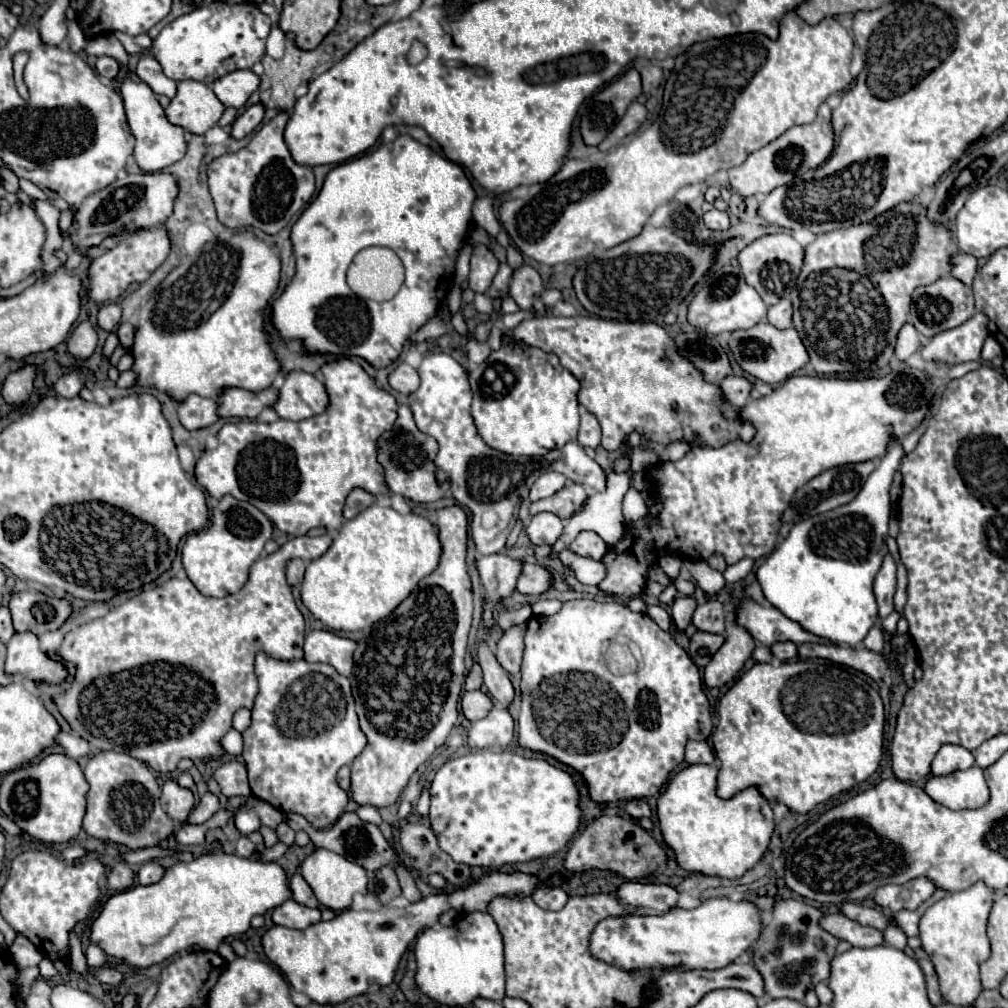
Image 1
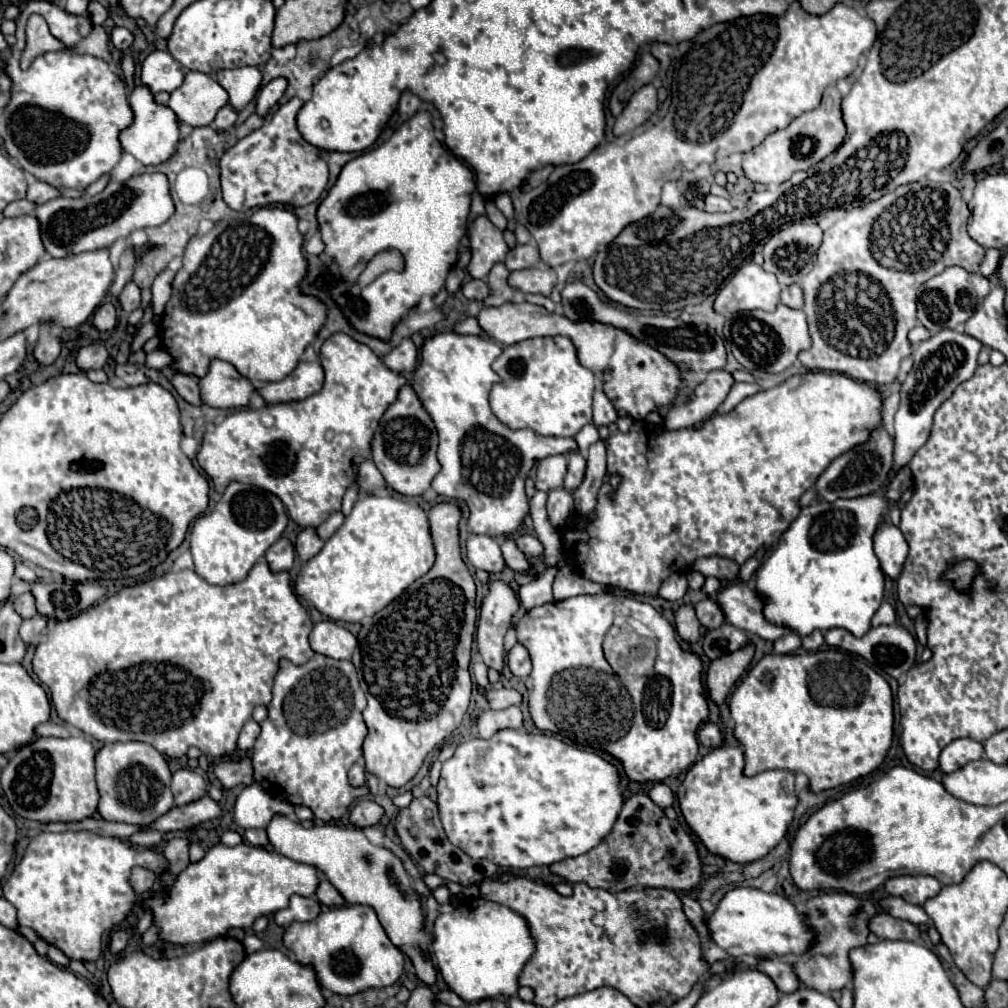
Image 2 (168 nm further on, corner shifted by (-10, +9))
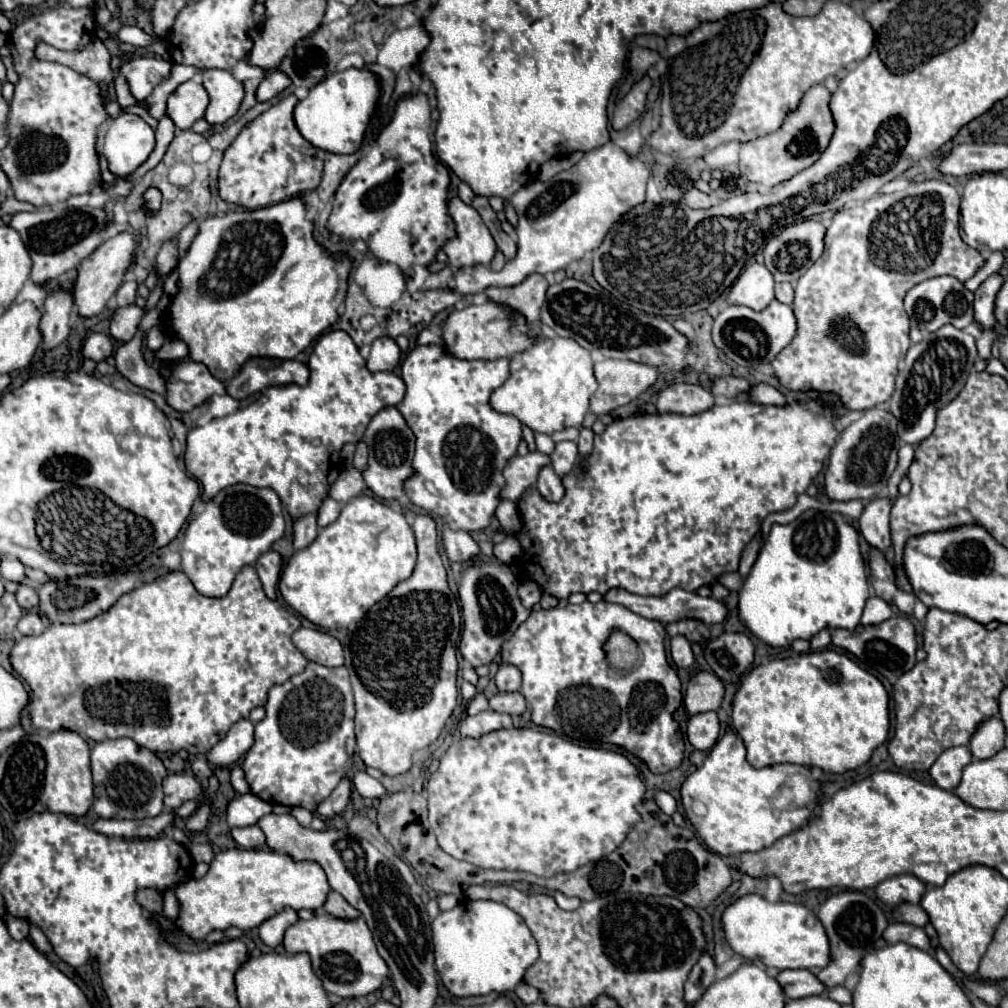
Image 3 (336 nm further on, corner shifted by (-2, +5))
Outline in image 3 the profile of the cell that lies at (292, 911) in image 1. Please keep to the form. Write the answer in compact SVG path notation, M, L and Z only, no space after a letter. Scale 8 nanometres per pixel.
M283 908L279 914L275 914L273 918L265 920L259 926L259 936L267 946L279 946L283 942L283 934L285 930L295 924L299 920L297 912L293 908Z

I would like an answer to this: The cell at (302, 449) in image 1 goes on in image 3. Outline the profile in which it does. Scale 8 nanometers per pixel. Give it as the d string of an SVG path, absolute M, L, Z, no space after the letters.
M343 330L325 332L325 334L315 342L313 352L311 352L311 356L309 356L309 370L311 370L311 378L309 378L309 384L307 384L307 386L273 386L273 388L267 388L267 390L263 390L261 396L259 396L255 402L251 402L249 406L243 406L243 408L237 410L235 414L229 414L229 416L223 416L223 418L215 418L215 420L211 420L211 422L205 424L205 426L197 426L197 428L193 428L193 430L187 434L185 466L187 466L187 472L193 474L193 476L199 480L199 484L201 484L201 488L203 488L201 500L203 500L203 502L209 502L209 500L211 500L219 490L223 490L225 486L243 482L243 484L251 484L251 486L257 486L257 488L271 488L271 490L275 490L277 496L281 498L283 508L289 512L289 516L291 516L293 520L297 520L297 518L301 518L301 516L305 516L305 514L317 514L321 502L329 496L329 488L331 488L331 482L329 482L331 466L333 466L333 462L337 460L337 456L341 454L341 448L343 448L347 442L357 442L357 440L361 440L361 436L363 436L363 432L365 432L369 420L371 420L377 412L381 412L383 408L393 406L393 404L399 404L401 398L405 396L405 384L401 382L399 376L395 376L393 372L369 372L369 370L367 370L365 360L363 360L363 356L359 354L359 348L355 346L353 338L351 338L347 332L343 332Z

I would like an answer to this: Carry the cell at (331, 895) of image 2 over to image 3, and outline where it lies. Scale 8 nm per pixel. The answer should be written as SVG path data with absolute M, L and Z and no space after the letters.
M333 890L327 894L327 900L323 904L323 910L327 914L331 914L331 916L337 916L337 918L357 918L359 916L359 912L355 908L351 908L347 904L347 900L341 894L333 892Z

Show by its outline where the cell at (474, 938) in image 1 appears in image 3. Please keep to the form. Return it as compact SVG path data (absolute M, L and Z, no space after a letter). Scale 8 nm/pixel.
M467 900L453 910L441 912L431 930L437 972L445 988L457 998L511 992L523 980L525 970L539 958L537 942L523 918L501 902Z

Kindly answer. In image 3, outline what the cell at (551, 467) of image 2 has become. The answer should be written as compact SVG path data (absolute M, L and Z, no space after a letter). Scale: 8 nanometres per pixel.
M529 452L527 456L515 456L505 466L505 490L501 492L503 500L517 500L527 488L537 482L539 472L549 466L549 456L541 452Z

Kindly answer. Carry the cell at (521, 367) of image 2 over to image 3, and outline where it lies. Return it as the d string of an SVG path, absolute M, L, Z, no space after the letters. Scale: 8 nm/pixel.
M545 338L509 360L509 378L493 390L491 406L499 414L515 416L533 432L553 434L571 426L581 428L595 390L597 380L589 352L571 338Z

